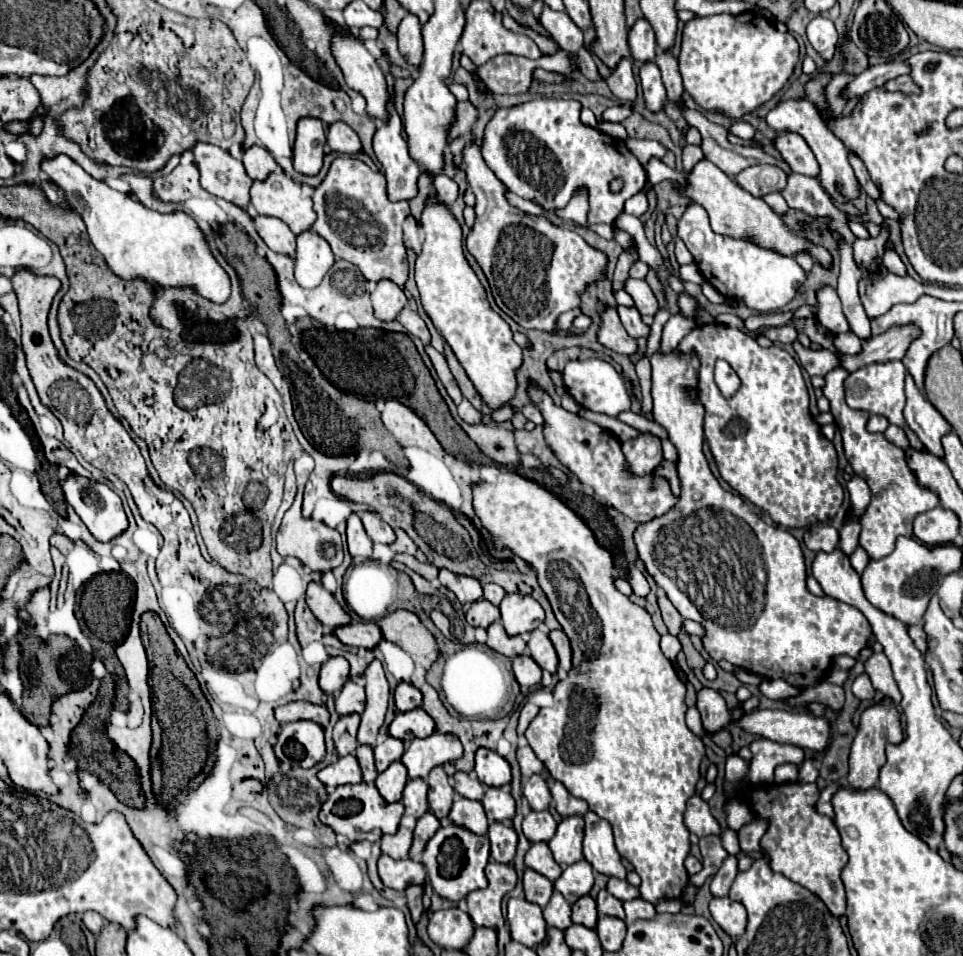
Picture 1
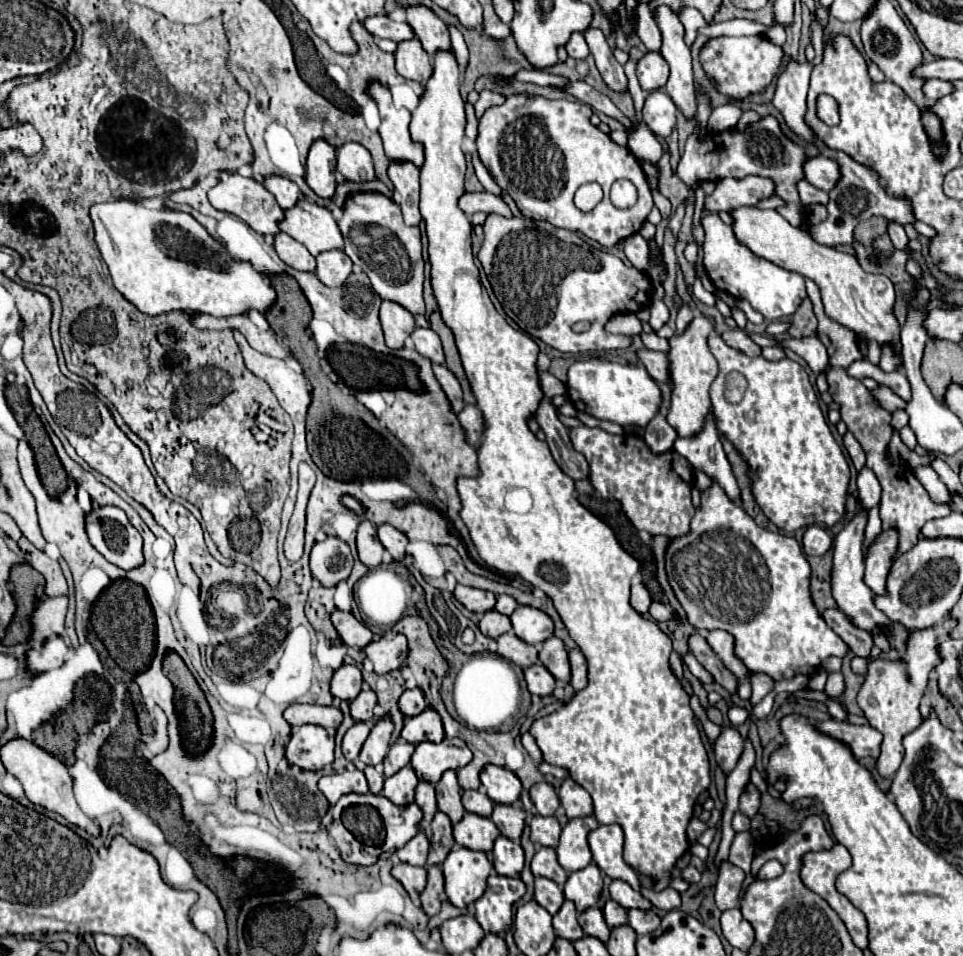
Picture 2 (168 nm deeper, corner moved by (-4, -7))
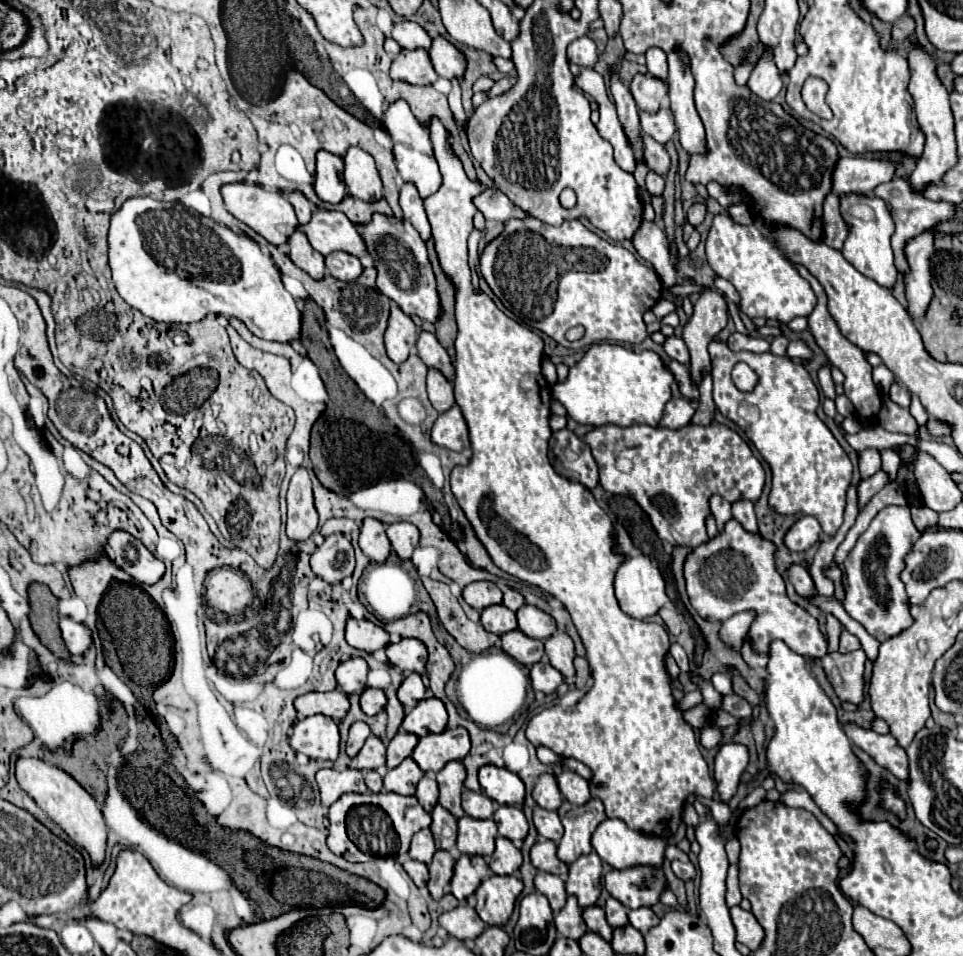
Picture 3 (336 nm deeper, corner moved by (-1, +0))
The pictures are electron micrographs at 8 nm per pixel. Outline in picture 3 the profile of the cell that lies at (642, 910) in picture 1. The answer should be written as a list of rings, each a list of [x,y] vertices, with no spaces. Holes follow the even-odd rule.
[[[637,908],[637,910],[629,910],[629,922],[631,922],[641,934],[647,934],[649,928],[657,926],[659,918],[653,914],[651,908]]]

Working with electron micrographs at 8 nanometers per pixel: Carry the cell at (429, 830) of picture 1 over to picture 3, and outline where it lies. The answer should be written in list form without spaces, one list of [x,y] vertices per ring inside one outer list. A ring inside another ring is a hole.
[[[441,804],[433,808],[431,818],[433,818],[431,832],[435,836],[437,850],[453,850],[457,840],[457,818],[449,814],[449,810],[445,810]]]

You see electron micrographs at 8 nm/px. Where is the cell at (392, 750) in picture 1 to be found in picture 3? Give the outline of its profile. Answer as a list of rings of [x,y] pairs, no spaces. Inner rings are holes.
[[[397,732],[393,740],[387,744],[387,768],[399,766],[405,758],[409,758],[419,742],[419,736],[409,732]]]

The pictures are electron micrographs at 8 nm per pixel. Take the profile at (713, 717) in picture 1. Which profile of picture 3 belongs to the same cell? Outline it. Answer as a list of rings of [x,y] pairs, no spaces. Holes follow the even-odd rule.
[[[723,744],[715,758],[715,784],[721,802],[729,802],[737,794],[741,774],[749,762],[747,748],[741,744]]]

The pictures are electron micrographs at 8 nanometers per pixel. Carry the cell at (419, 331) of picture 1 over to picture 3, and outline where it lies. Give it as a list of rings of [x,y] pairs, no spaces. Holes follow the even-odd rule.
[[[421,332],[419,340],[417,340],[417,352],[419,352],[419,358],[421,358],[429,368],[439,370],[447,380],[453,378],[455,368],[453,368],[453,364],[451,364],[451,358],[449,358],[447,350],[439,344],[439,340],[435,338],[435,334]]]

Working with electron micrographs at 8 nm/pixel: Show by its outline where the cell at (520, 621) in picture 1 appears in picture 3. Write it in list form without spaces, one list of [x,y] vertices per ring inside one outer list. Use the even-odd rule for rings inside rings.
[[[529,604],[519,608],[517,620],[519,620],[519,630],[525,632],[529,638],[543,640],[555,632],[555,620],[551,622],[551,616],[547,612]]]

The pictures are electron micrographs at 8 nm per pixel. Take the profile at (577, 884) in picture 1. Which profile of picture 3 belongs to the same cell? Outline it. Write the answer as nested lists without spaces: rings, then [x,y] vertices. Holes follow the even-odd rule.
[[[591,852],[569,864],[569,878],[565,882],[567,894],[577,896],[581,908],[589,908],[601,894],[601,858]]]

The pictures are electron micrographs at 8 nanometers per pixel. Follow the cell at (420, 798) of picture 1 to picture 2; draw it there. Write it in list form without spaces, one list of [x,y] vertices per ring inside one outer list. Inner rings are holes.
[[[426,781],[418,783],[418,787],[416,787],[416,805],[422,809],[424,821],[432,821],[438,807],[436,807],[436,797],[434,797],[434,787],[430,783],[426,783]]]

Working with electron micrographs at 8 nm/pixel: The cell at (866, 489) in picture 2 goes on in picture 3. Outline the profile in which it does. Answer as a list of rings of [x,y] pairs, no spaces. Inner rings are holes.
[[[867,448],[861,452],[859,458],[859,470],[861,470],[861,478],[869,478],[873,476],[877,470],[881,468],[881,452],[875,448]]]

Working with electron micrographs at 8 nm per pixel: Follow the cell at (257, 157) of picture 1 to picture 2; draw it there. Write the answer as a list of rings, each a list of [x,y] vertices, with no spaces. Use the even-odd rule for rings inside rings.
[[[268,175],[264,179],[264,187],[276,197],[276,201],[282,209],[290,209],[300,197],[298,185],[294,181],[288,181],[286,177],[280,177],[280,175]]]

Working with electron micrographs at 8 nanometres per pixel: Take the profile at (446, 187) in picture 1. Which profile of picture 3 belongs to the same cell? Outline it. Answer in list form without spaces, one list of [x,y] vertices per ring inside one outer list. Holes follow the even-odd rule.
[[[489,188],[483,190],[481,196],[477,196],[475,200],[477,210],[483,212],[483,216],[487,220],[499,220],[499,222],[507,222],[511,218],[527,218],[527,214],[517,208],[501,190],[497,188]]]

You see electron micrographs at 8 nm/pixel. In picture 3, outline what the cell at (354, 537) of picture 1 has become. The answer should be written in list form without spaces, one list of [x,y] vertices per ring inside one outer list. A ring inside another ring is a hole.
[[[365,518],[359,534],[359,546],[373,562],[385,562],[391,552],[391,542],[385,534],[385,524],[375,518]]]

